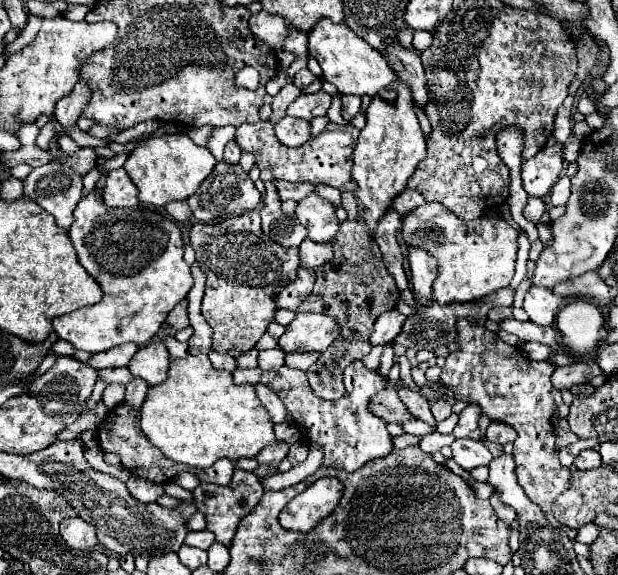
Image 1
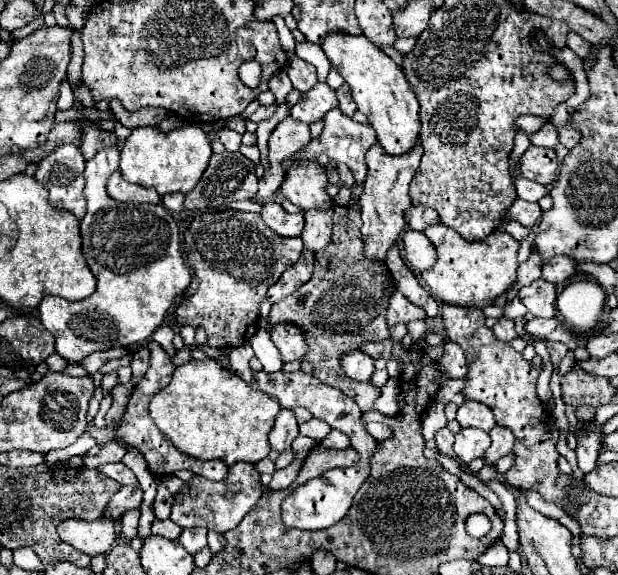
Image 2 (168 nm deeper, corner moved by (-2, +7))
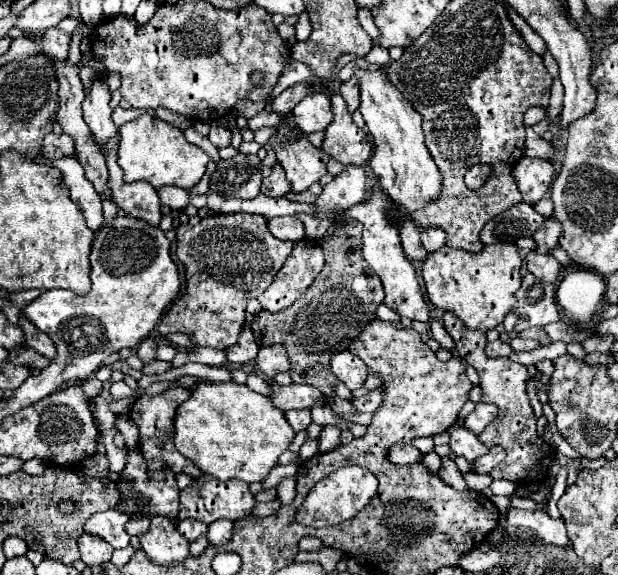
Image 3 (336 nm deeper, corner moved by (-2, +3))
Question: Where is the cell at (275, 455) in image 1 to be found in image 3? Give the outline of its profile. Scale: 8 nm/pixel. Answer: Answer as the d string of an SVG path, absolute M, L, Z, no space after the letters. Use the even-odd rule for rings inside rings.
M308 408L306 410L288 410L284 416L286 416L288 424L294 428L294 432L306 430L310 426L310 422L312 422Z

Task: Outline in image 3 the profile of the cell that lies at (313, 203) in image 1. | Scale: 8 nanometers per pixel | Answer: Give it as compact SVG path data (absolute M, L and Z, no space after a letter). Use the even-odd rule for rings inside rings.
M292 116L280 120L268 146L276 152L280 166L286 170L292 192L308 190L326 174L326 162L330 156L308 142L308 136L292 124Z

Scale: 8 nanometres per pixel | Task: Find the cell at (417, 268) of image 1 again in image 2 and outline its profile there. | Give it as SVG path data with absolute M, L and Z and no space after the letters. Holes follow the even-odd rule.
M406 230L402 242L404 242L406 260L410 262L412 268L416 268L418 272L426 272L428 268L432 268L432 264L436 262L436 250L422 232Z

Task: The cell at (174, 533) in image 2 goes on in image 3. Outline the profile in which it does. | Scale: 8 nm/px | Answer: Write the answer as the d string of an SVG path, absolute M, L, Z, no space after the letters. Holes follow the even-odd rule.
M138 518L138 520L128 520L128 524L124 526L124 530L130 536L140 536L140 534L146 534L148 532L148 526L150 526L150 520Z

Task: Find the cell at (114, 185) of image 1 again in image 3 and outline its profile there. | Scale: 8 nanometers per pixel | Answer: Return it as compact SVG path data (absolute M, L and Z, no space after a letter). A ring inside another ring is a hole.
M120 132L116 140L108 140L108 152L104 152L104 160L108 164L110 180L108 186L112 188L114 202L118 208L122 208L128 216L140 218L152 226L160 224L162 212L160 212L160 198L156 190L148 182L134 182L126 184L122 180L122 168L116 164L118 156L118 144L120 144Z

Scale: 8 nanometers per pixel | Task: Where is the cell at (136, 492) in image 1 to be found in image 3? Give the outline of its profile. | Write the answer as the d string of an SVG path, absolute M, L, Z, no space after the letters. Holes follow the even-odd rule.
M112 508L112 510L106 510L106 512L92 514L84 524L84 532L100 536L112 548L126 548L130 544L130 536L124 530L126 522L128 522L128 516L120 514Z

